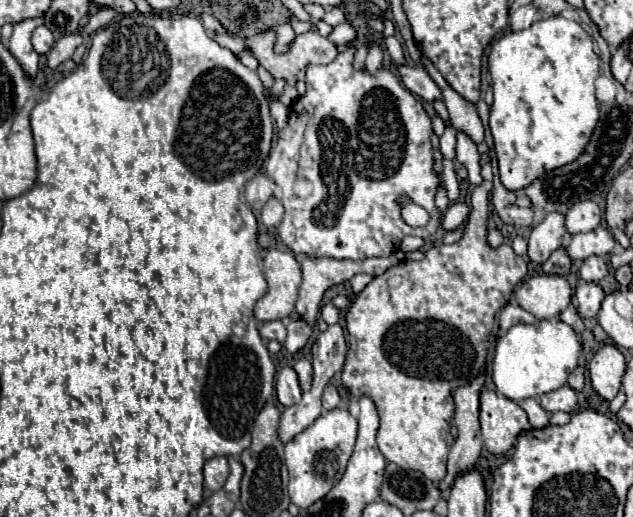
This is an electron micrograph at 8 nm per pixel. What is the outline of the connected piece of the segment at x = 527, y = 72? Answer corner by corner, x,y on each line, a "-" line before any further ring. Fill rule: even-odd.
552,16
526,30
504,34
490,50
490,76
494,104
490,108
490,130
498,156
500,180
508,190
520,190
544,172
574,162
586,148
598,122
598,102
594,82
600,74
600,58
594,54
594,40
574,20

